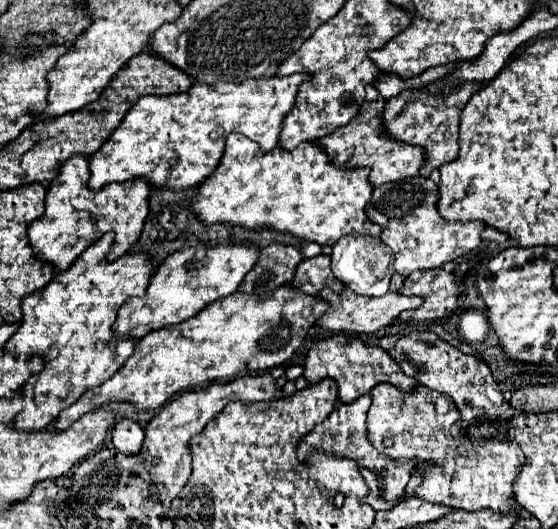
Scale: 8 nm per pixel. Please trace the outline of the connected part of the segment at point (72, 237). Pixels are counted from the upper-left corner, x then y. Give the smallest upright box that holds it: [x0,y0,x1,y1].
[27,157,153,271]

